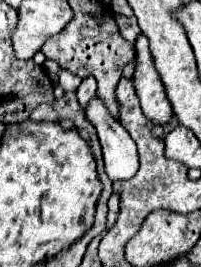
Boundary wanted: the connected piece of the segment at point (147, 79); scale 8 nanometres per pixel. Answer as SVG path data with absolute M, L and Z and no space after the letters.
M139 34L135 48L137 48L137 70L133 76L133 86L141 100L141 110L155 126L167 126L171 122L173 110L167 100L165 86L153 66L153 58L149 54L149 40L143 34Z

